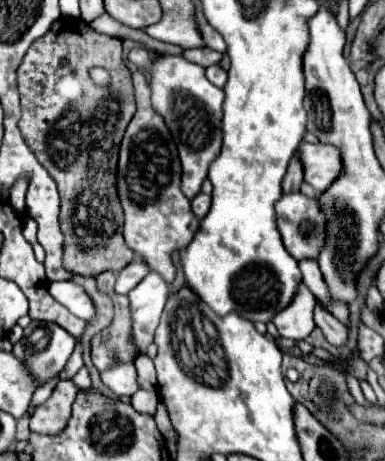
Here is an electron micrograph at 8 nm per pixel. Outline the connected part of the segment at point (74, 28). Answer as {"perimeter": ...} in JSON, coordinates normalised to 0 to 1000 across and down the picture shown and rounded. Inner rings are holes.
{"perimeter":[[[156,39],[130,61],[130,74],[83,91],[68,113],[52,148],[47,148],[47,195],[57,221],[57,265],[52,286],[73,321],[94,334],[99,351],[125,369],[135,386],[145,386],[161,456],[156,456],[156,499],[166,508],[166,581],[187,594],[208,599],[255,599],[275,586],[312,590],[327,573],[343,568],[348,547],[322,529],[317,516],[317,447],[306,447],[306,421],[296,403],[301,386],[301,351],[306,351],[306,317],[317,308],[322,282],[353,243],[348,195],[338,174],[338,152],[317,130],[317,87],[255,74],[208,39]],[[213,117],[213,200],[203,191],[203,148],[197,126]],[[265,143],[291,165],[291,187],[275,195],[239,182],[229,165],[229,148]]]}

